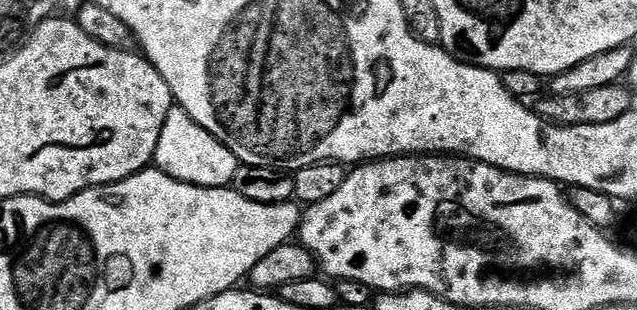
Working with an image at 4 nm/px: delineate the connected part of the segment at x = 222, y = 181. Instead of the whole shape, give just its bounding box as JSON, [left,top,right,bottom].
[153,107,240,189]

